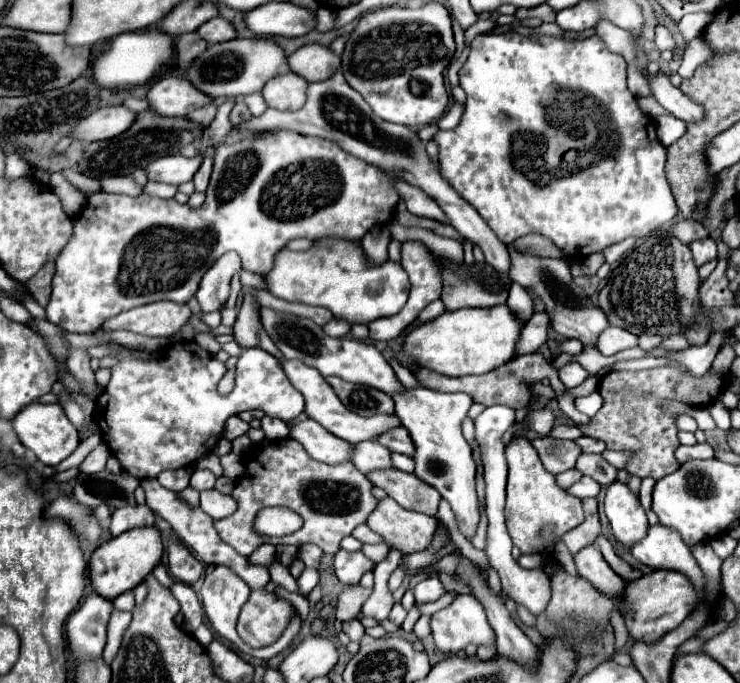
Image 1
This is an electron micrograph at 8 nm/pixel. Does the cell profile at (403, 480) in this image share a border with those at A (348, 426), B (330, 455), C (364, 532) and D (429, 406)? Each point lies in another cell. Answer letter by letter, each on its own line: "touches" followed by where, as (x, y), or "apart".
A: apart
B: apart
C: apart
D: touches (428, 485)

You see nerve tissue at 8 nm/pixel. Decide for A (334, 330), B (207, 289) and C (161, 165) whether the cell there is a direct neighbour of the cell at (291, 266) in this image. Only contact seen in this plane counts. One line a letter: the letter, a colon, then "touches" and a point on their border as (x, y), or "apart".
A: touches (343, 319)
B: apart
C: apart

